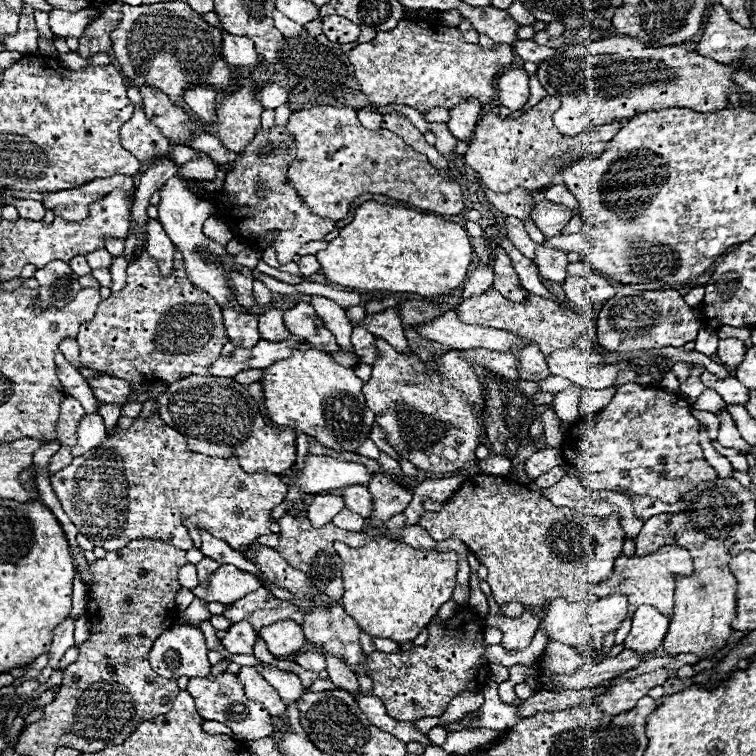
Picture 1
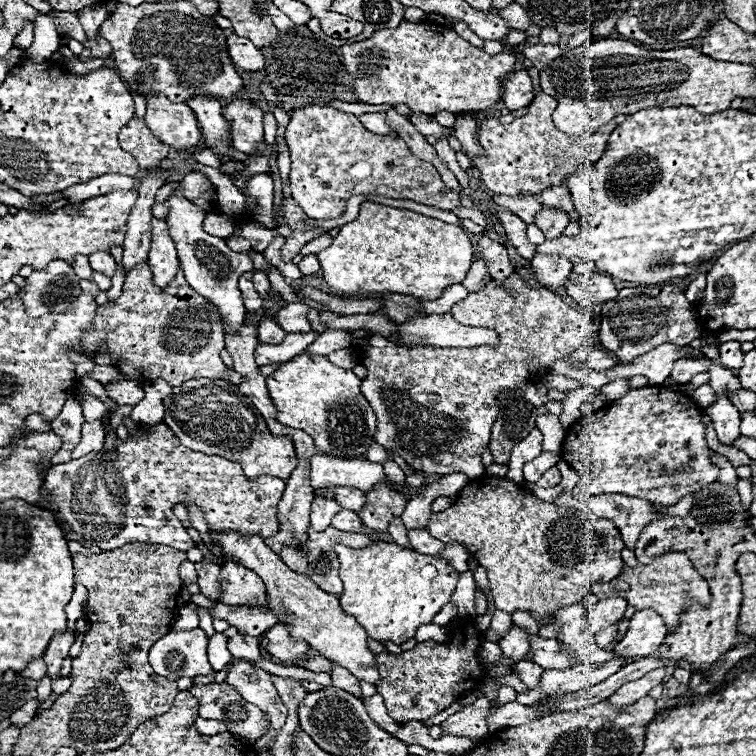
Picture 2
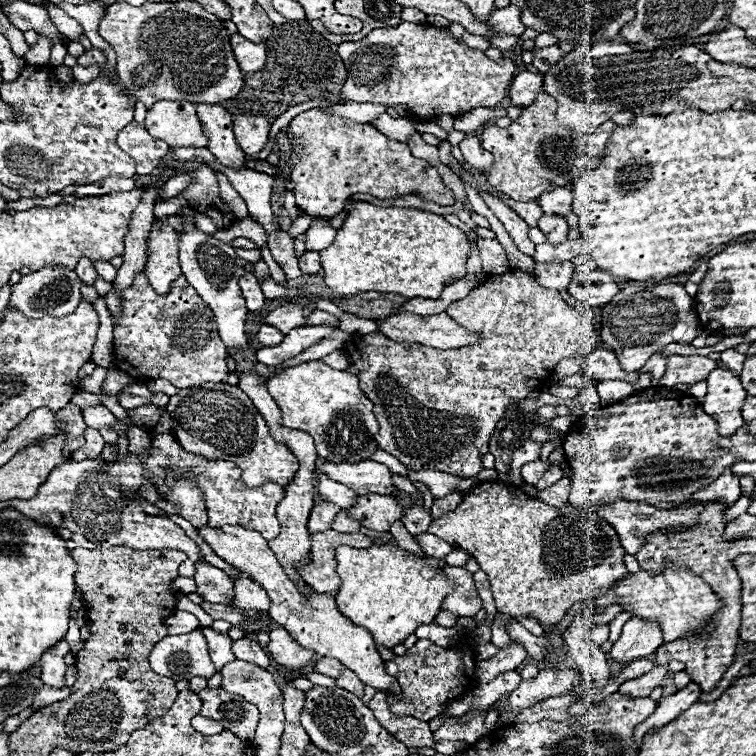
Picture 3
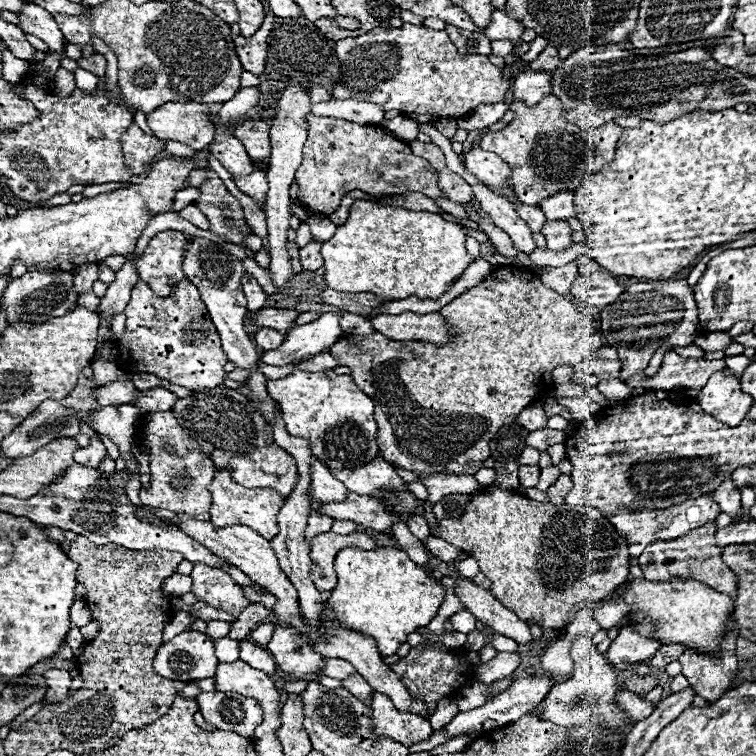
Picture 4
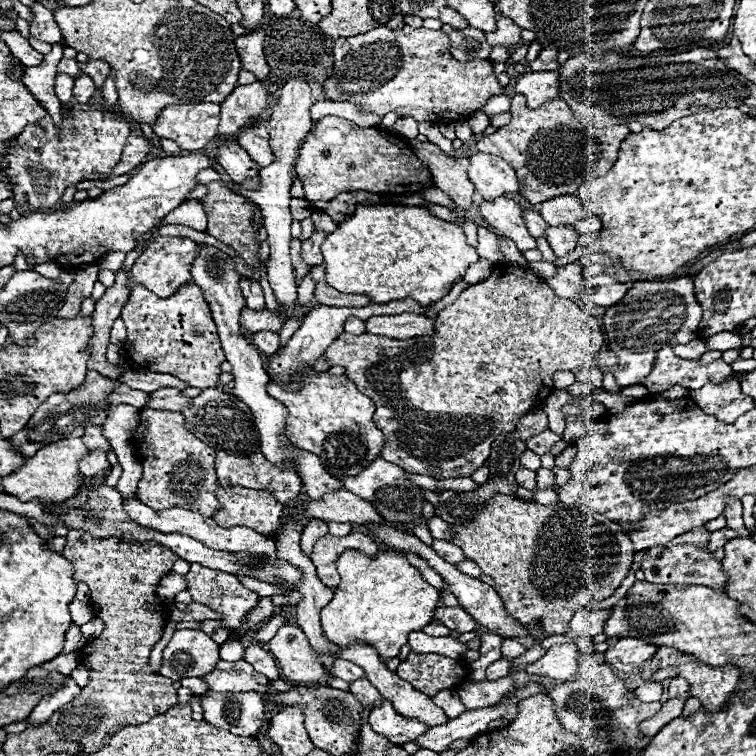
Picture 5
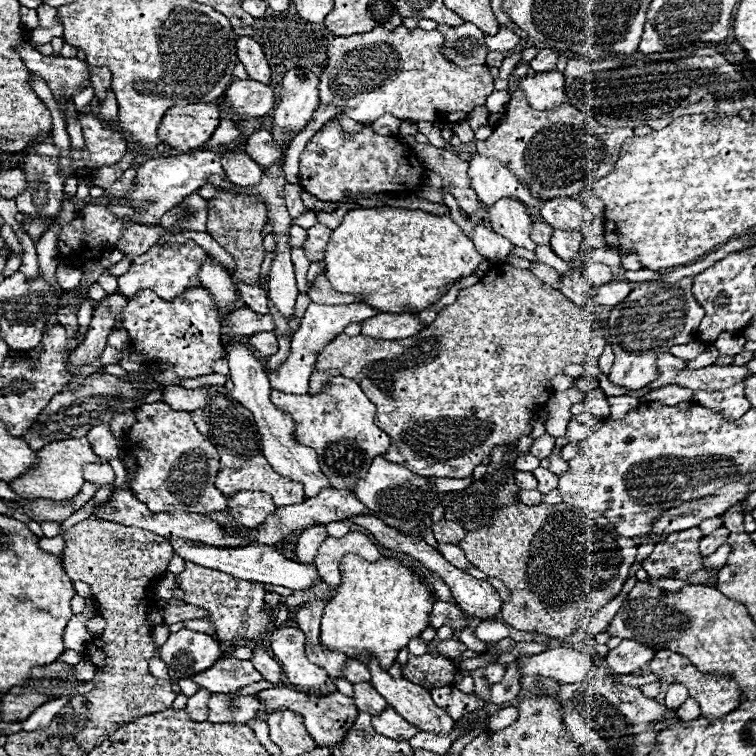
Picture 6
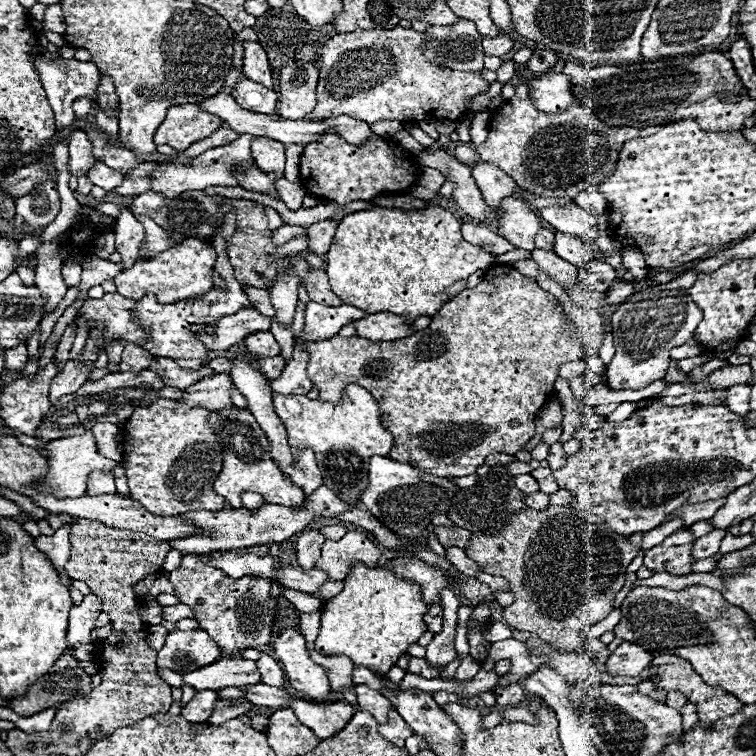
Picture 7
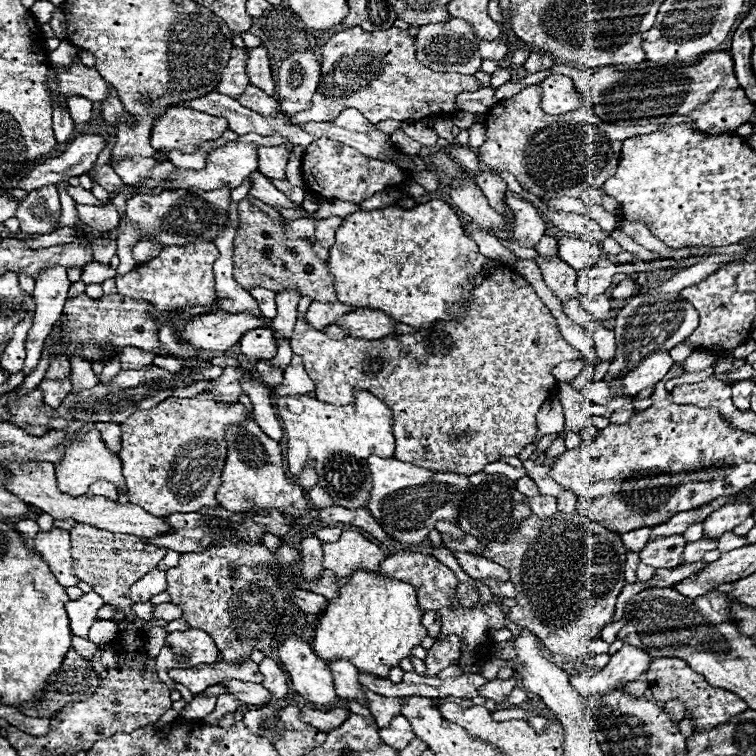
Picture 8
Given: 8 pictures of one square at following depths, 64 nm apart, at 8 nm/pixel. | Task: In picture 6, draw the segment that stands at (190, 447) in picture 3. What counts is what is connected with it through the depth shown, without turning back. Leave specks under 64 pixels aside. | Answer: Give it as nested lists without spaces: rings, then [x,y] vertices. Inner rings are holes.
[[[216,394],[210,398],[210,404],[206,408],[200,408],[190,414],[200,434],[208,436],[208,440],[218,450],[228,450],[228,452],[220,452],[220,470],[216,476],[216,488],[222,494],[236,494],[238,490],[260,490],[270,494],[276,506],[290,506],[290,504],[304,502],[304,490],[300,482],[292,482],[290,478],[276,474],[272,466],[266,462],[266,458],[262,456],[260,434],[254,424],[252,412],[246,410],[240,402]]]

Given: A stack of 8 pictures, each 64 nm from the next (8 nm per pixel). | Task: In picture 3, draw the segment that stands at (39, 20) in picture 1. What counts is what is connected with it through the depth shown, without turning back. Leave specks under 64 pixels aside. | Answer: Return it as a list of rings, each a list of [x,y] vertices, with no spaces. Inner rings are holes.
[[[40,34],[38,42],[30,46],[28,54],[24,54],[24,60],[32,66],[44,66],[50,60],[50,50],[52,50],[52,38]]]

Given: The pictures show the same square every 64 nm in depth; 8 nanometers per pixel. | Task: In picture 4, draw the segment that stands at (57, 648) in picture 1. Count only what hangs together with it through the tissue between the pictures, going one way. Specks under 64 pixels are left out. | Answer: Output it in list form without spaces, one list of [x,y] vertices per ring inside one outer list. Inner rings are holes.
[[[48,668],[44,674],[42,674],[48,682],[48,688],[52,692],[46,692],[46,700],[48,700],[48,706],[50,704],[58,704],[62,700],[68,698],[68,690],[70,690],[70,674],[68,670],[62,670],[62,668]]]

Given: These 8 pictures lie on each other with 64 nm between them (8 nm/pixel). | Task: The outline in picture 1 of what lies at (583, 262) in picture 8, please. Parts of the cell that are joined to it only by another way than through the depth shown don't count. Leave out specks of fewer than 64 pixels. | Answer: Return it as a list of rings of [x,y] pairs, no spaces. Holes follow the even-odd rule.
[[[542,200],[532,210],[532,220],[546,238],[560,234],[560,230],[570,222],[570,218],[572,218],[572,210],[568,210],[566,206],[556,206],[554,202]]]

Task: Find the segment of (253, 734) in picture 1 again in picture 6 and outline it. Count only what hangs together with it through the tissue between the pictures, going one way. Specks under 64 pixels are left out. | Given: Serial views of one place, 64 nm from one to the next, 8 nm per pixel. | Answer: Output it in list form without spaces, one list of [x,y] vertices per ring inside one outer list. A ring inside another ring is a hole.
[[[212,694],[208,700],[208,722],[250,724],[258,718],[260,700],[256,694]]]

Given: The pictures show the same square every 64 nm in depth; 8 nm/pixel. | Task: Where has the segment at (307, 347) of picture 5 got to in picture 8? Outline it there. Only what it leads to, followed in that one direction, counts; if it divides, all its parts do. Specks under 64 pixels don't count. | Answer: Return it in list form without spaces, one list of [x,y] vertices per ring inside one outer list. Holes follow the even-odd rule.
[[[312,302],[308,312],[306,312],[306,320],[308,324],[318,330],[318,332],[324,332],[326,328],[334,326],[344,314],[350,314],[350,312],[356,312],[356,308],[352,306],[344,306],[342,302],[336,302],[336,304],[322,304],[322,302]],[[294,356],[292,362],[286,366],[284,370],[284,380],[280,386],[274,388],[276,396],[294,396],[294,394],[308,394],[312,392],[316,386],[314,382],[308,378],[308,374],[304,372],[304,364],[300,356]]]

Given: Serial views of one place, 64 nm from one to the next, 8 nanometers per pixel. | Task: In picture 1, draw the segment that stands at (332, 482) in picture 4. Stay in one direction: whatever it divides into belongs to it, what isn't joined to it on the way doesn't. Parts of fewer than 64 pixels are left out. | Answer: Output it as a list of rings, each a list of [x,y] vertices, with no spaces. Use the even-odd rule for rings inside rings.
[[[348,486],[342,492],[344,504],[348,510],[368,518],[368,514],[372,514],[372,494],[368,492],[366,486]]]

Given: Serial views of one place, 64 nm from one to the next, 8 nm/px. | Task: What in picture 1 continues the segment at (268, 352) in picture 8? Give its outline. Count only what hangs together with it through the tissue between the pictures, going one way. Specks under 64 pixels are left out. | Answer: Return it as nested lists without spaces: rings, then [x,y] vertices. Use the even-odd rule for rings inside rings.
[[[268,308],[260,316],[260,336],[262,340],[270,342],[282,342],[284,338],[290,336],[286,324],[284,324],[284,312],[278,308]]]

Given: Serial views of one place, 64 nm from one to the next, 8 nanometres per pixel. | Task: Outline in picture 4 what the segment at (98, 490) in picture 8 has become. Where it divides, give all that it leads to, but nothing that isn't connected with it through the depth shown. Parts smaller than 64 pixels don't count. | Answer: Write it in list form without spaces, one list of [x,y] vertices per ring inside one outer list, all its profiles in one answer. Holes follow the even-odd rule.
[[[92,436],[90,438],[90,446],[80,448],[74,454],[74,462],[82,462],[82,464],[88,464],[88,466],[98,466],[104,456],[106,456],[106,448],[104,448],[102,440],[96,438],[96,436]]]

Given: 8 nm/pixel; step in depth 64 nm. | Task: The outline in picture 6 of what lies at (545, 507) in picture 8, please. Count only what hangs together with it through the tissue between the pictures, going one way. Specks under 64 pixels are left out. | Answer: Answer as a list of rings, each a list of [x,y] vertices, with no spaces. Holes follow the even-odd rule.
[[[520,490],[520,502],[528,506],[536,506],[542,502],[542,494],[538,490]]]

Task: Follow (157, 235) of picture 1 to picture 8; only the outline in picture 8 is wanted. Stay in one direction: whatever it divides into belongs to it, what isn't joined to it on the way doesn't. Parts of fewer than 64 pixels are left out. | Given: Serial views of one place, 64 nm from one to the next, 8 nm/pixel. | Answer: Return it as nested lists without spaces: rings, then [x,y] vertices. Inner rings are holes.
[[[194,242],[194,244],[184,244],[184,246],[166,246],[160,256],[136,264],[134,270],[130,270],[124,276],[116,276],[116,286],[118,294],[130,296],[136,300],[148,300],[152,302],[158,310],[174,310],[182,306],[214,306],[216,304],[216,294],[214,294],[214,272],[212,264],[218,258],[218,250],[212,242]]]

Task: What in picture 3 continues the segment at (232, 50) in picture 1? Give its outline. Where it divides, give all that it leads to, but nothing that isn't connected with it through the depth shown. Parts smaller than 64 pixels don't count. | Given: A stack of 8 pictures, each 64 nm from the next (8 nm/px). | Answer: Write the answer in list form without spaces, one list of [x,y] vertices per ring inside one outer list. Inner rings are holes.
[[[234,34],[230,38],[232,42],[232,50],[234,50],[234,56],[236,56],[236,62],[240,66],[242,72],[258,72],[264,68],[264,62],[266,62],[266,44],[254,44],[246,38],[242,38],[240,34]]]

